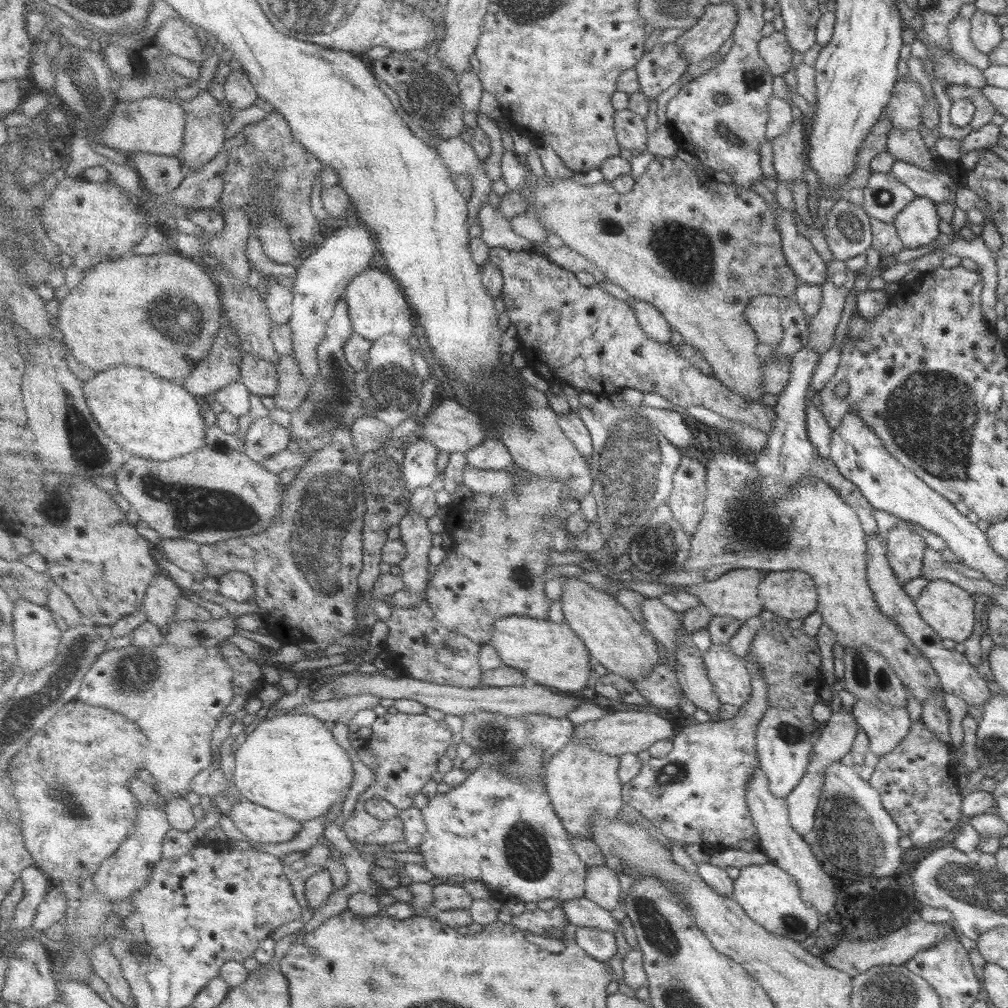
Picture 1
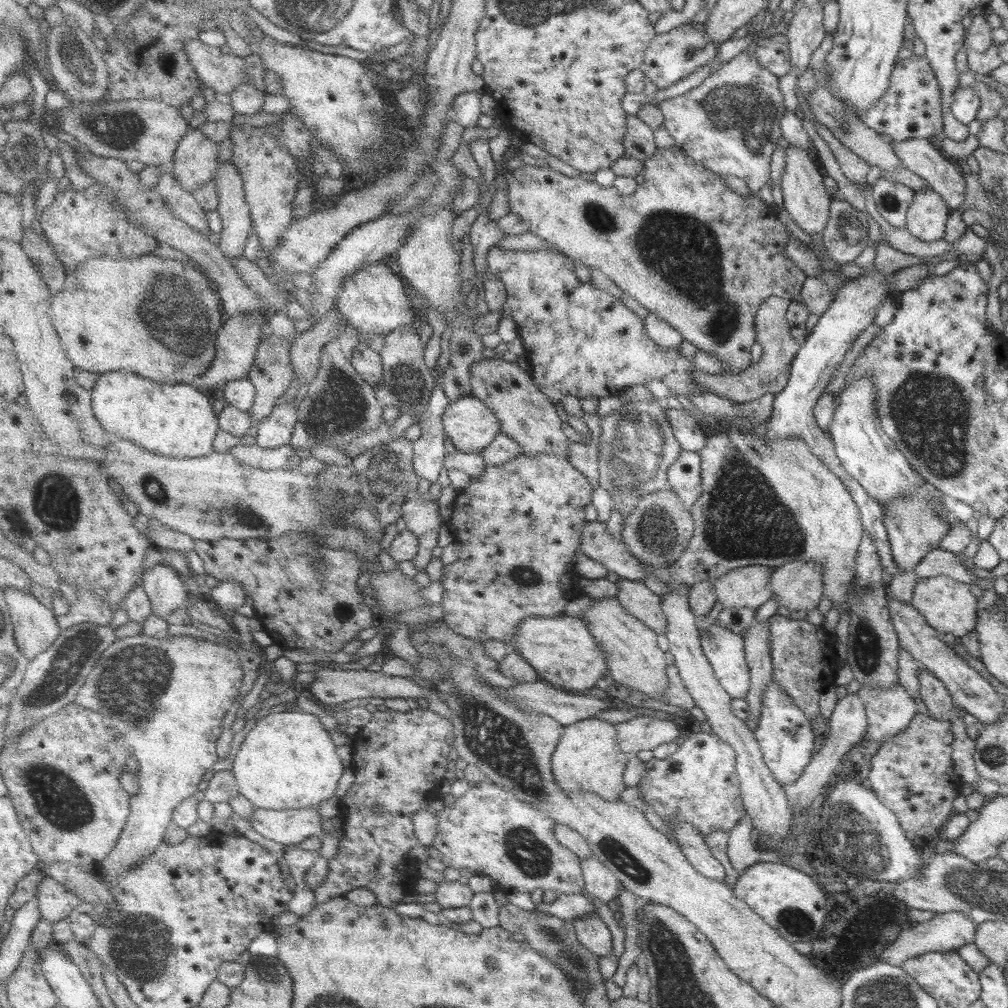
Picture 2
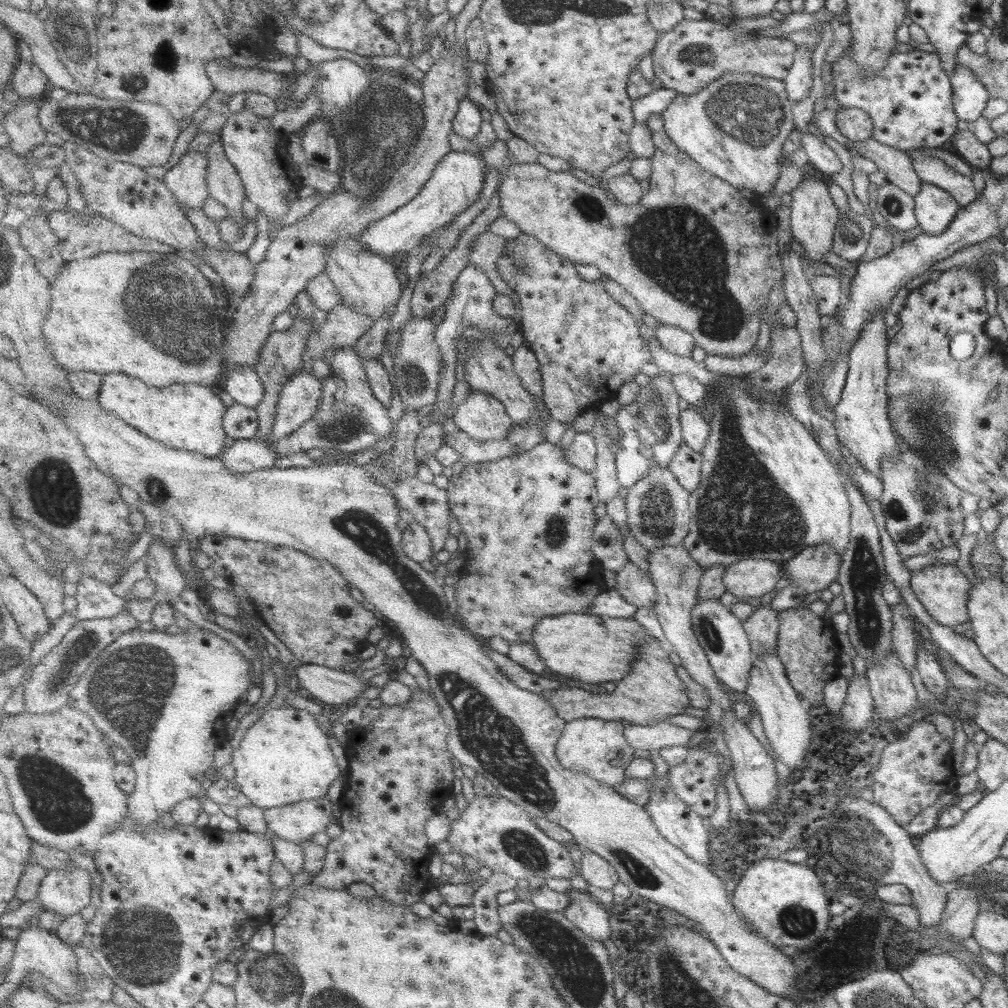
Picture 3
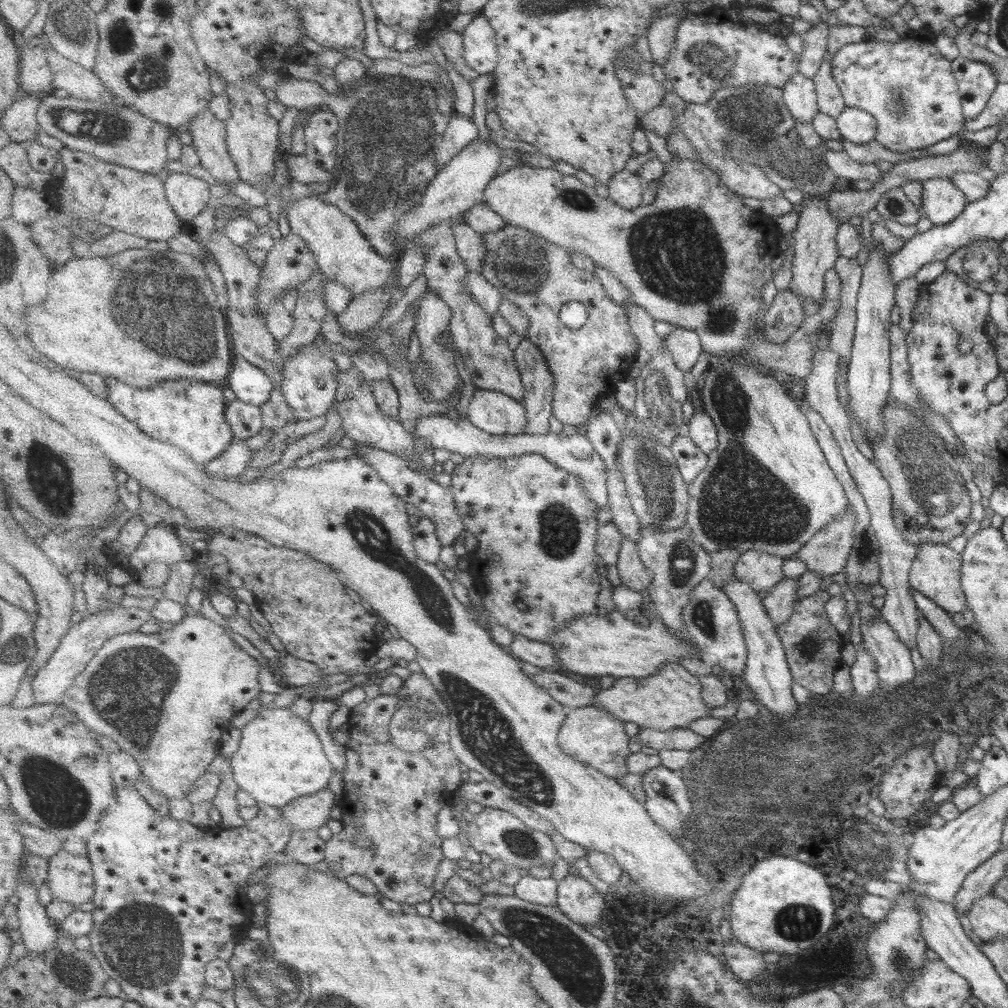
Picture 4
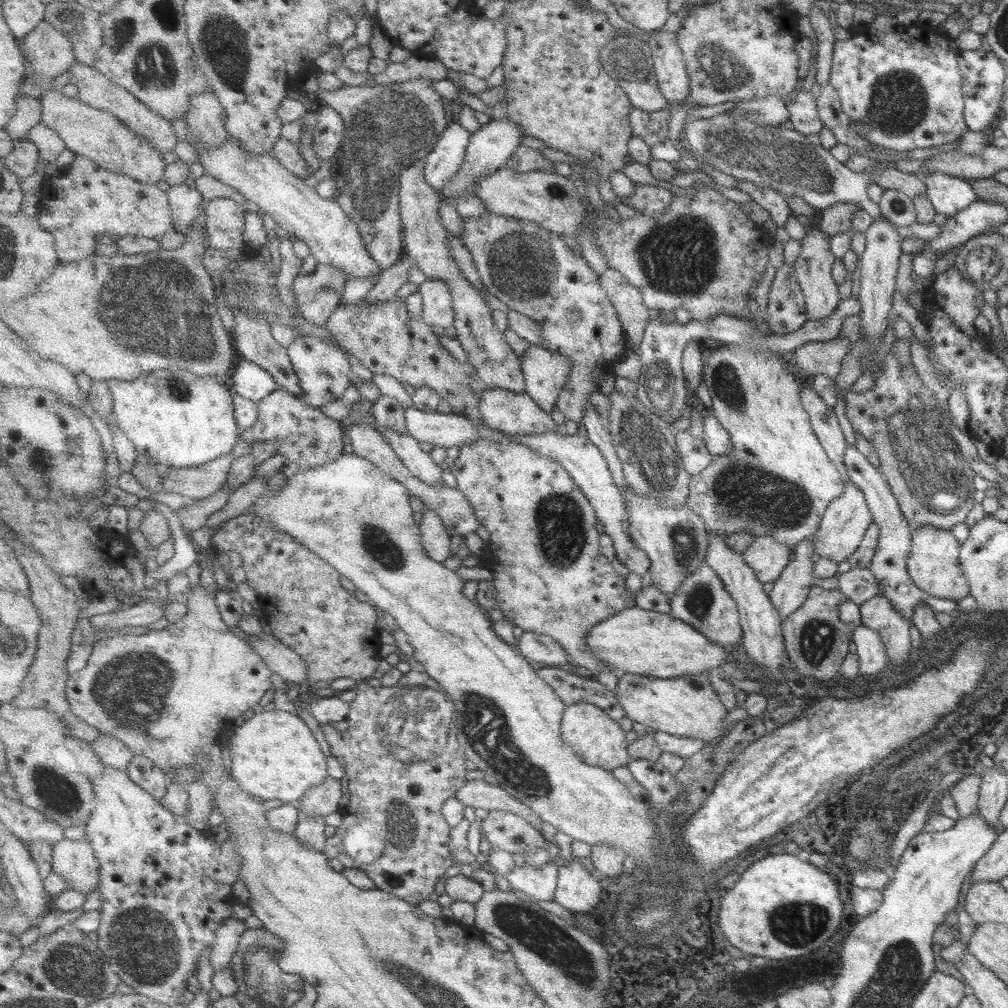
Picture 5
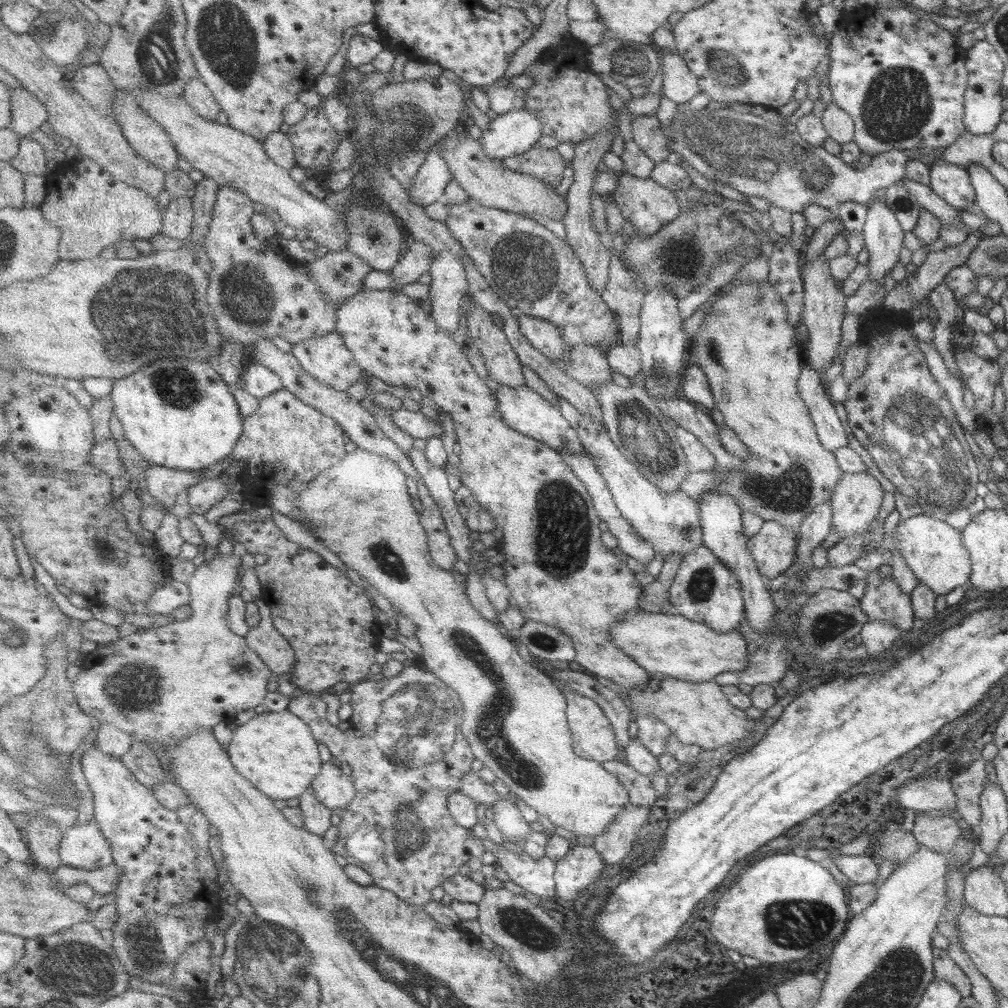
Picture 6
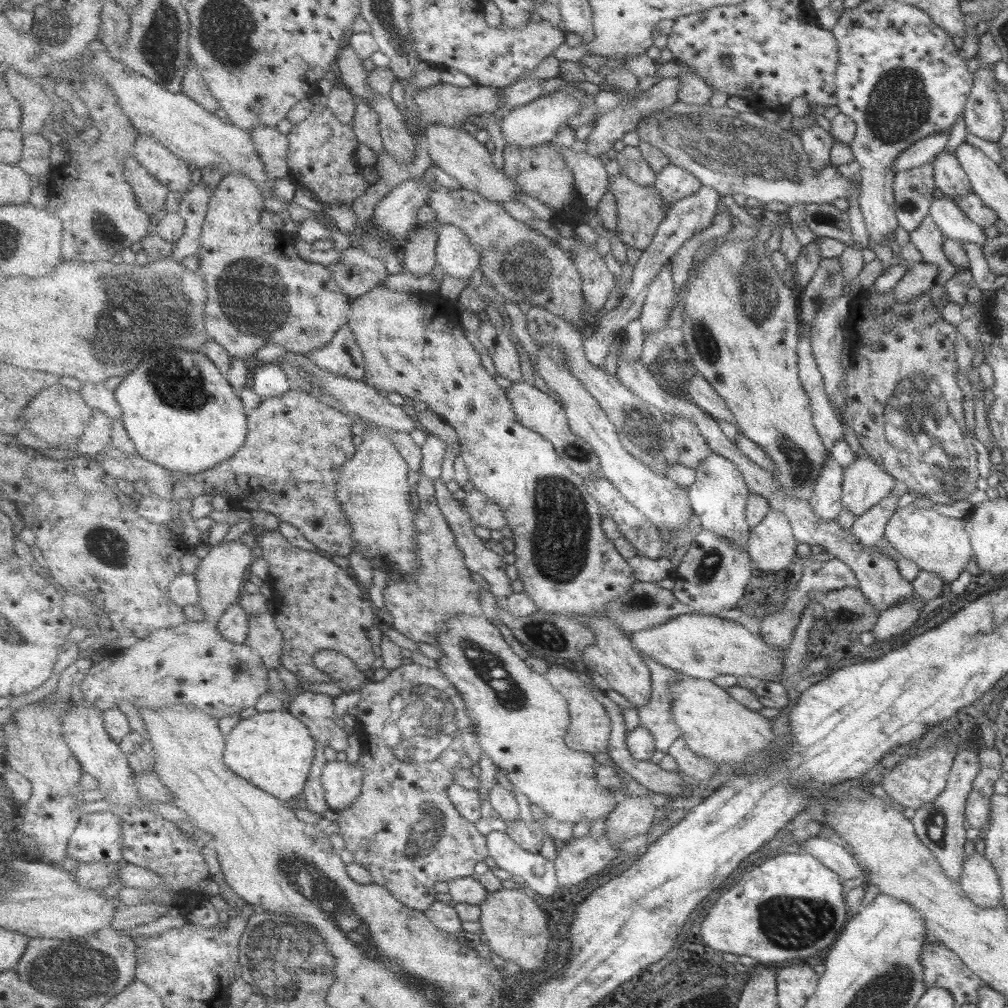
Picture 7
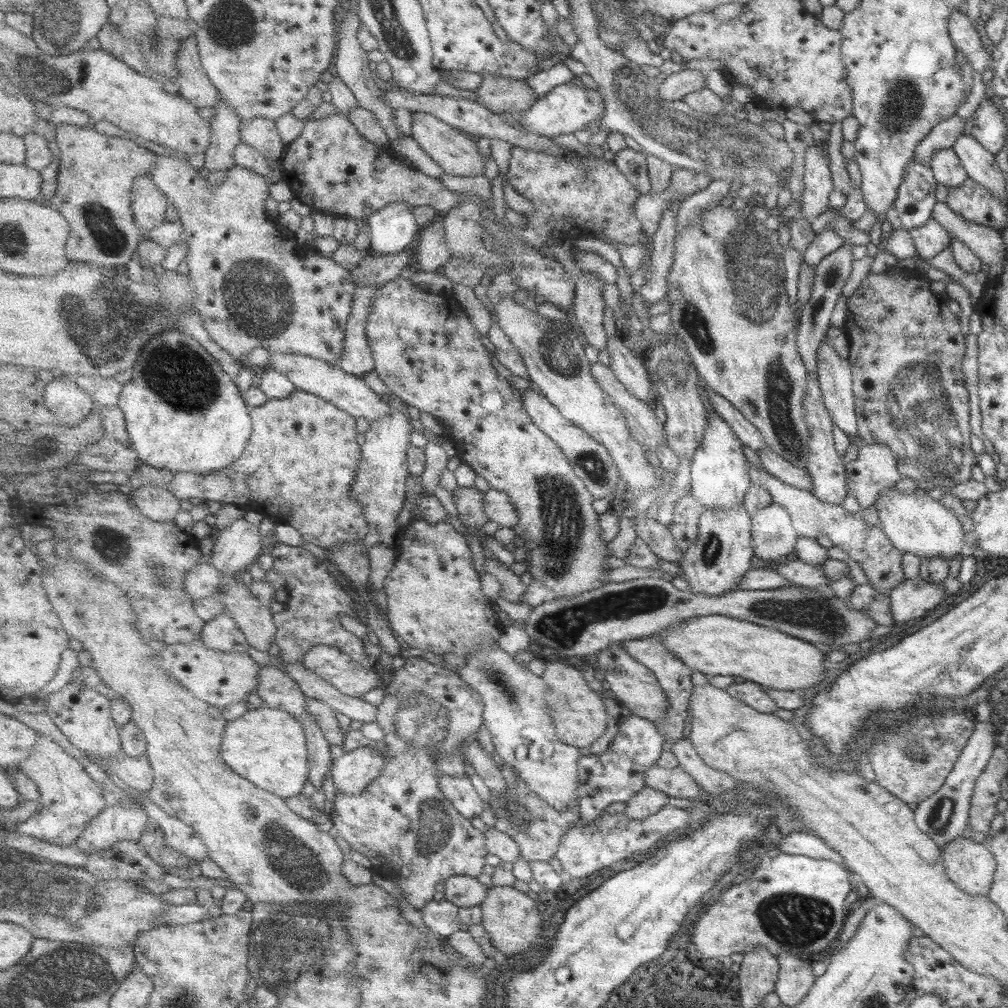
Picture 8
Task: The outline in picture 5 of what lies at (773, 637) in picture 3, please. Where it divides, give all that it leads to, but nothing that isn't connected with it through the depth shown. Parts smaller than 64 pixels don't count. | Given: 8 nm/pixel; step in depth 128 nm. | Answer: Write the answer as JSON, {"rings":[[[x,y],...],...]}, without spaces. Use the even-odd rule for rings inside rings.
{"rings":[[[815,534],[792,548],[791,562],[782,570],[780,577],[776,580],[776,583],[772,586],[772,591],[768,595],[768,599],[774,604],[782,618],[798,610],[813,587],[814,563],[810,559],[813,554],[813,540],[815,540]]]}

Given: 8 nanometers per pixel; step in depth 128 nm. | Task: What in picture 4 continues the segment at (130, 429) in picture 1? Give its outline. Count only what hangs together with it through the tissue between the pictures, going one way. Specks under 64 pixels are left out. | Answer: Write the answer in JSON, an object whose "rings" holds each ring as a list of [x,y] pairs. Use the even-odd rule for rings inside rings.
{"rings":[[[107,378],[107,382],[110,386],[109,400],[122,414],[126,414],[132,422],[140,422],[140,428],[150,436],[188,450],[192,459],[207,464],[222,457],[231,448],[235,436],[227,416],[231,401],[216,385],[188,378],[140,390],[118,378]]]}

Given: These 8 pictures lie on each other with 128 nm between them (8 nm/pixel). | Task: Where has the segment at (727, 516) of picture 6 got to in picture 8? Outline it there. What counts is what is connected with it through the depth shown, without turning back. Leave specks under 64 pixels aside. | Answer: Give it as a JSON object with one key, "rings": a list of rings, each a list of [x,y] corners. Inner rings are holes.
{"rings":[[[712,408],[707,414],[706,430],[691,467],[692,489],[703,508],[732,510],[743,504],[744,497],[751,488],[751,464],[744,456],[739,436],[735,434],[727,420]]]}

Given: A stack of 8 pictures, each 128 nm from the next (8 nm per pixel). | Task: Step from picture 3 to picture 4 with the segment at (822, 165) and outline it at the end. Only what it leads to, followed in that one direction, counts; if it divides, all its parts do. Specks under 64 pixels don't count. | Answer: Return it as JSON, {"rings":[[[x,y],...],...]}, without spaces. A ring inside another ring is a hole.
{"rings":[[[828,149],[822,156],[822,162],[828,166],[828,170],[836,179],[846,179],[848,182],[869,180],[876,184],[881,180],[882,173],[875,163],[860,164],[854,162],[846,151],[834,151]]]}

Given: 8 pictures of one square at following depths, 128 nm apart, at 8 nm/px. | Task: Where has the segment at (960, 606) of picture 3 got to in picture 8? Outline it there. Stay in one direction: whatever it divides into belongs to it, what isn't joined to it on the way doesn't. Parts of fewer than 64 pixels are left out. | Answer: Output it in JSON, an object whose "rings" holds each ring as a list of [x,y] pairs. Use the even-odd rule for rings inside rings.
{"rings":[[[886,488],[874,504],[874,508],[878,511],[878,517],[881,520],[881,530],[884,535],[888,537],[888,541],[897,549],[903,553],[914,554],[921,560],[926,559],[945,559],[946,561],[952,561],[958,556],[963,558],[967,556],[968,545],[965,541],[969,538],[969,535],[964,531],[962,526],[963,521],[961,518],[955,515],[953,510],[946,508],[940,504],[938,500],[930,498],[926,495],[912,494],[900,494],[896,492],[894,488]]]}

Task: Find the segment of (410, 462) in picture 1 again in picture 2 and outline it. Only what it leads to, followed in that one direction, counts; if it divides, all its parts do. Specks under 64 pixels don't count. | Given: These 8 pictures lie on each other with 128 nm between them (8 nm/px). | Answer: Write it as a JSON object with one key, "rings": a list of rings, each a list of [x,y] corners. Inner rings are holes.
{"rings":[[[439,371],[439,380],[428,410],[420,416],[419,426],[422,436],[414,442],[416,456],[414,464],[420,478],[438,482],[444,472],[446,462],[446,428],[444,413],[451,400],[444,390],[444,374]]]}

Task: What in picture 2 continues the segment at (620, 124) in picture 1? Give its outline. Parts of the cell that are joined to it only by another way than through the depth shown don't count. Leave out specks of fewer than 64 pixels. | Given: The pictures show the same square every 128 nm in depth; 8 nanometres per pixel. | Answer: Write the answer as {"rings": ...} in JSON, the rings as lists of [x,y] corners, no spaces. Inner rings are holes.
{"rings":[[[628,115],[628,132],[626,144],[628,154],[638,160],[645,161],[659,150],[656,132],[639,116]]]}

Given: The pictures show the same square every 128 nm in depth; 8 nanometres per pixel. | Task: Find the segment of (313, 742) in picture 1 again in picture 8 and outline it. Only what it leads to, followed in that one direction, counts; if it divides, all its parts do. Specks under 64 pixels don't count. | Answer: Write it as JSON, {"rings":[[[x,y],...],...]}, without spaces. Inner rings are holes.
{"rings":[[[263,705],[229,722],[224,758],[238,774],[244,774],[248,780],[286,800],[300,796],[306,782],[310,781],[311,751],[307,730],[295,715],[279,708]]]}

